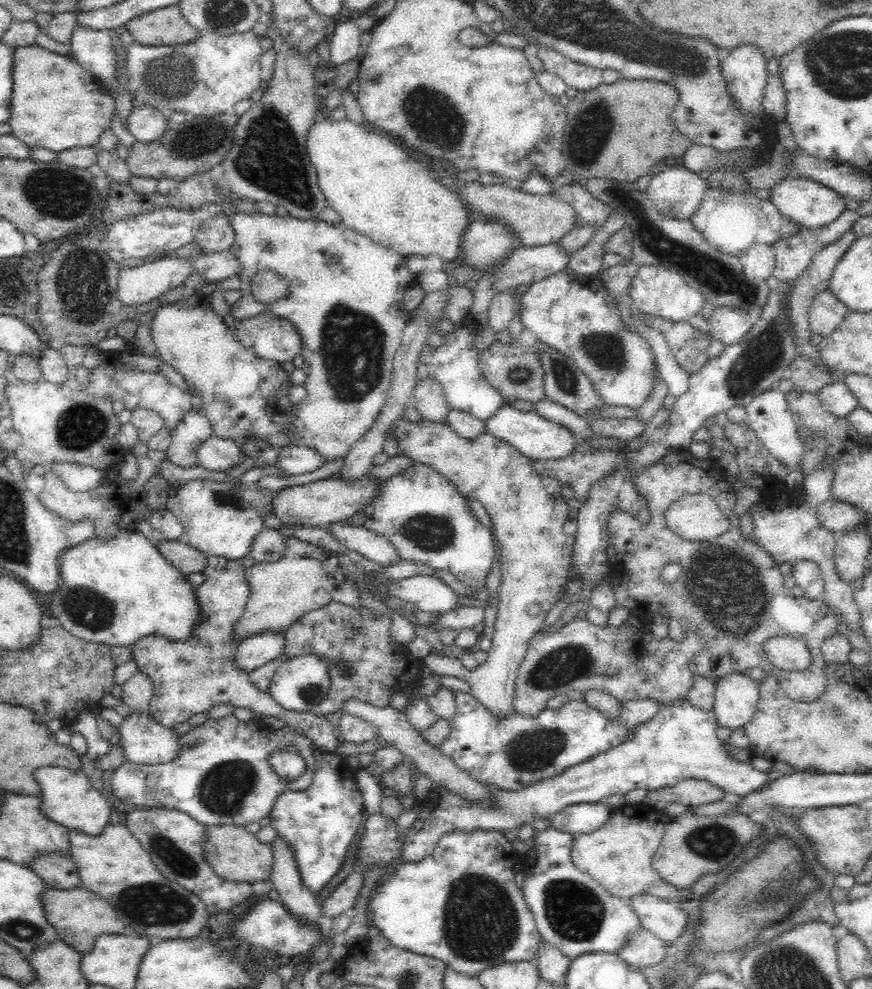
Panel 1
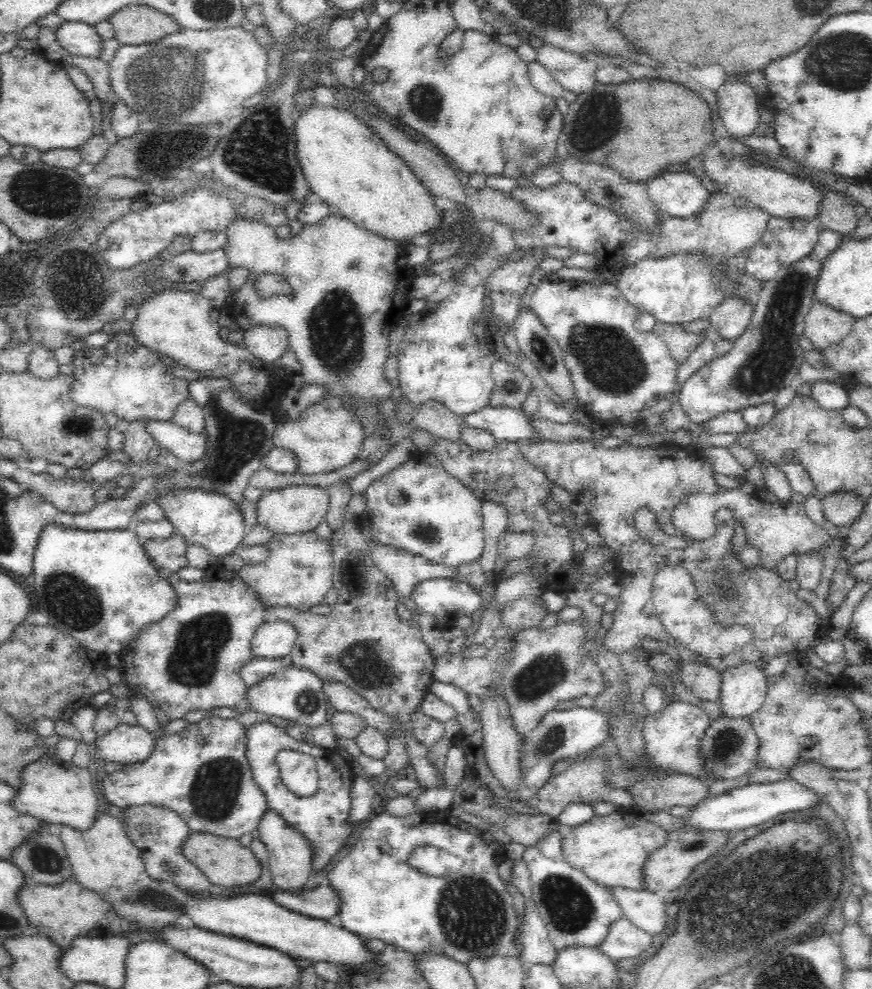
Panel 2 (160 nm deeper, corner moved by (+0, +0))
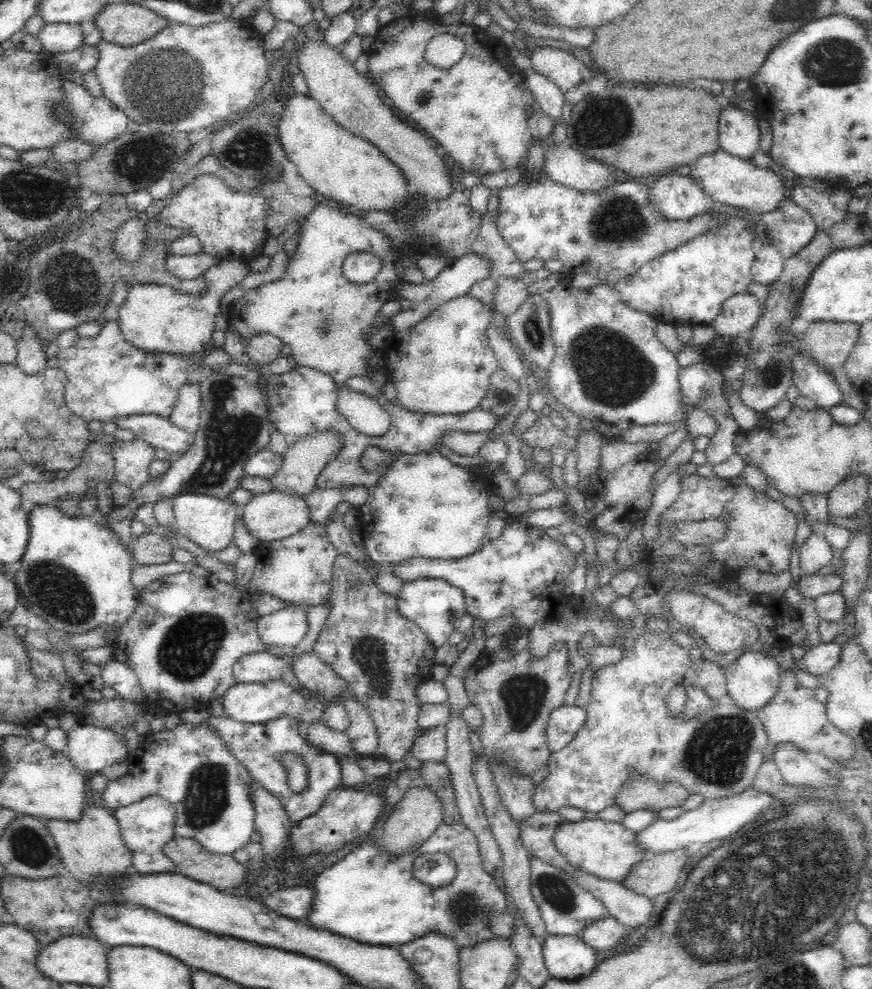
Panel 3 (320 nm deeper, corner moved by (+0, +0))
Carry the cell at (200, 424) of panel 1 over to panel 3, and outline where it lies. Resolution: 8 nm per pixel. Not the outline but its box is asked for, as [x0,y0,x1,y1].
[169,383,201,433]

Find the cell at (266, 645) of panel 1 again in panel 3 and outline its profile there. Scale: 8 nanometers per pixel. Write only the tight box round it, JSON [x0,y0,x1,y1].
[257,603,308,650]

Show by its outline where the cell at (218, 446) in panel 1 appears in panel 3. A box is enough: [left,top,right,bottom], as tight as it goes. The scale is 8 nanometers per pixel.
[110,414,193,456]

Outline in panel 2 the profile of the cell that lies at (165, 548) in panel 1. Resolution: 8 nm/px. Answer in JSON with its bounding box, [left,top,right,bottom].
[141,533,187,574]

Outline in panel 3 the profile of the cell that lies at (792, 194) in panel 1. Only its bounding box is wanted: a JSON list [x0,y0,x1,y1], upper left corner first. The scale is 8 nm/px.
[692,149,791,215]

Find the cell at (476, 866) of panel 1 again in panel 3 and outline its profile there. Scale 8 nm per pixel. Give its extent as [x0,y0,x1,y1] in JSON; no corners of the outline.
[300,823,508,948]

